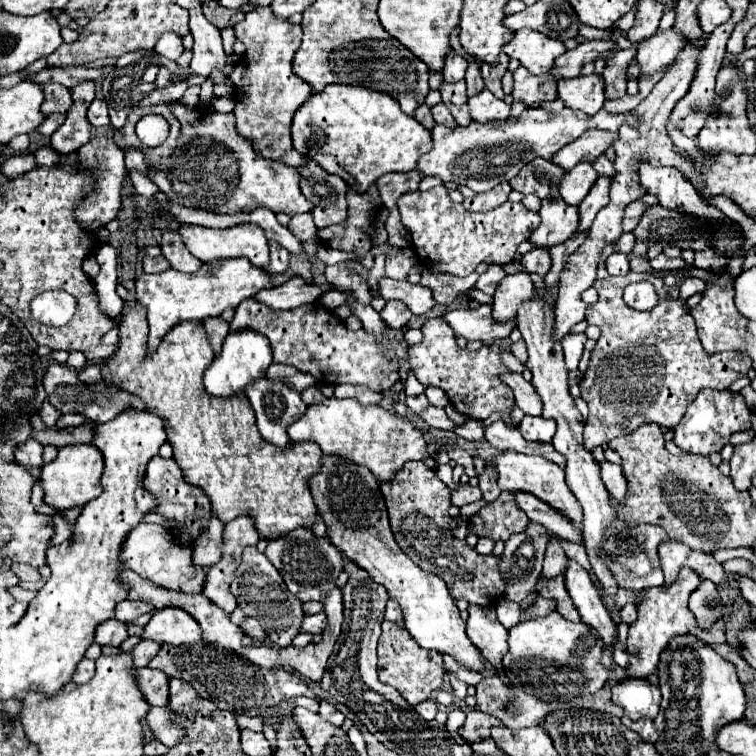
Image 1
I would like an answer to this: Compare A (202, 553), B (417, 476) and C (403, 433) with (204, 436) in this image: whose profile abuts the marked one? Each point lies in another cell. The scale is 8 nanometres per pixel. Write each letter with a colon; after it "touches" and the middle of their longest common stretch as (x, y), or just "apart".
A: touches (217, 518)
B: apart
C: touches (310, 441)

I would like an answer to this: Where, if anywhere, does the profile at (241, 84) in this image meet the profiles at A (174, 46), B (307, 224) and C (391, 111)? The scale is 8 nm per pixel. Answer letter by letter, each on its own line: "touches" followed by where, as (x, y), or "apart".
A: apart
B: apart
C: touches (294, 115)

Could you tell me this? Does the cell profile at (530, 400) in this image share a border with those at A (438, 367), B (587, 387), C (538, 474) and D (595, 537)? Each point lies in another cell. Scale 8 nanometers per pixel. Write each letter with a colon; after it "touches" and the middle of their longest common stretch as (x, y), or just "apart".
A: touches (508, 386)
B: apart
C: apart
D: touches (538, 396)

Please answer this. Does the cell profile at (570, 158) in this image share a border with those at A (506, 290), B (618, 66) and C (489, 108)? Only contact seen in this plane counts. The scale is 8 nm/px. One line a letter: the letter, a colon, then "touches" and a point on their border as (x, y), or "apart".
A: apart
B: apart
C: apart

